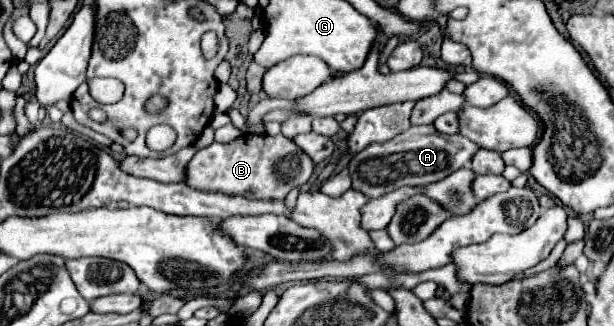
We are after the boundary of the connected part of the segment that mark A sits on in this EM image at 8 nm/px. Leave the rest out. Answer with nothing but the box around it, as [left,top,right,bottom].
[348,124,478,198]

